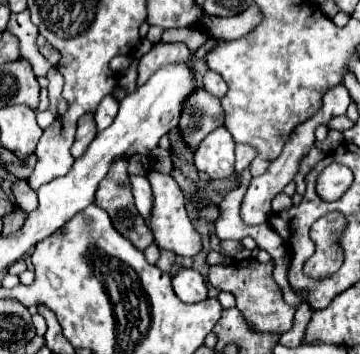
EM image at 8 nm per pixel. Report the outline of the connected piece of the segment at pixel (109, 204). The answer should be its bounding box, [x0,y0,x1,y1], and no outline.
[95,159,153,251]

